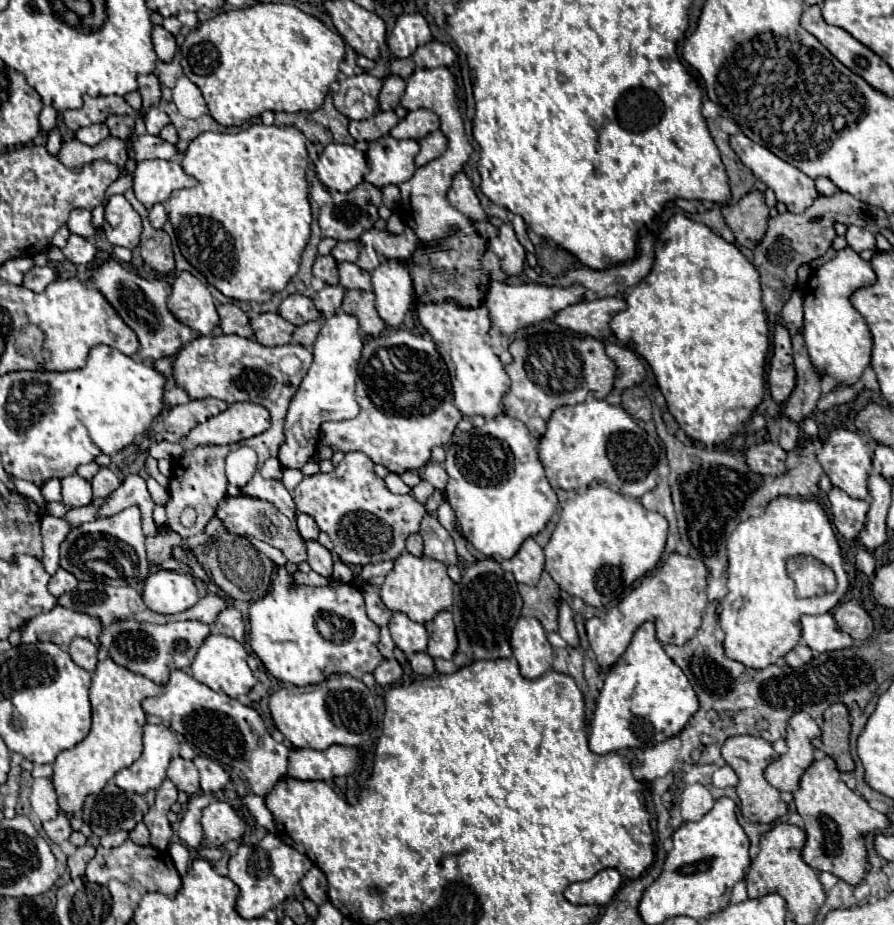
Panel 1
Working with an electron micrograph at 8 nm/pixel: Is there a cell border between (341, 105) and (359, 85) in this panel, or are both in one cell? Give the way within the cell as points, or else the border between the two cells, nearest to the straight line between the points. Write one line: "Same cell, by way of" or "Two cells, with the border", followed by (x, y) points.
Same cell, by way of (343, 87), (360, 82)

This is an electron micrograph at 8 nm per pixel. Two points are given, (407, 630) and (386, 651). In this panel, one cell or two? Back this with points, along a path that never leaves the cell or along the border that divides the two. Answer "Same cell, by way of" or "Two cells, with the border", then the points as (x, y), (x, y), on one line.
Two cells, with the border (387, 627), (389, 628), (395, 647)

